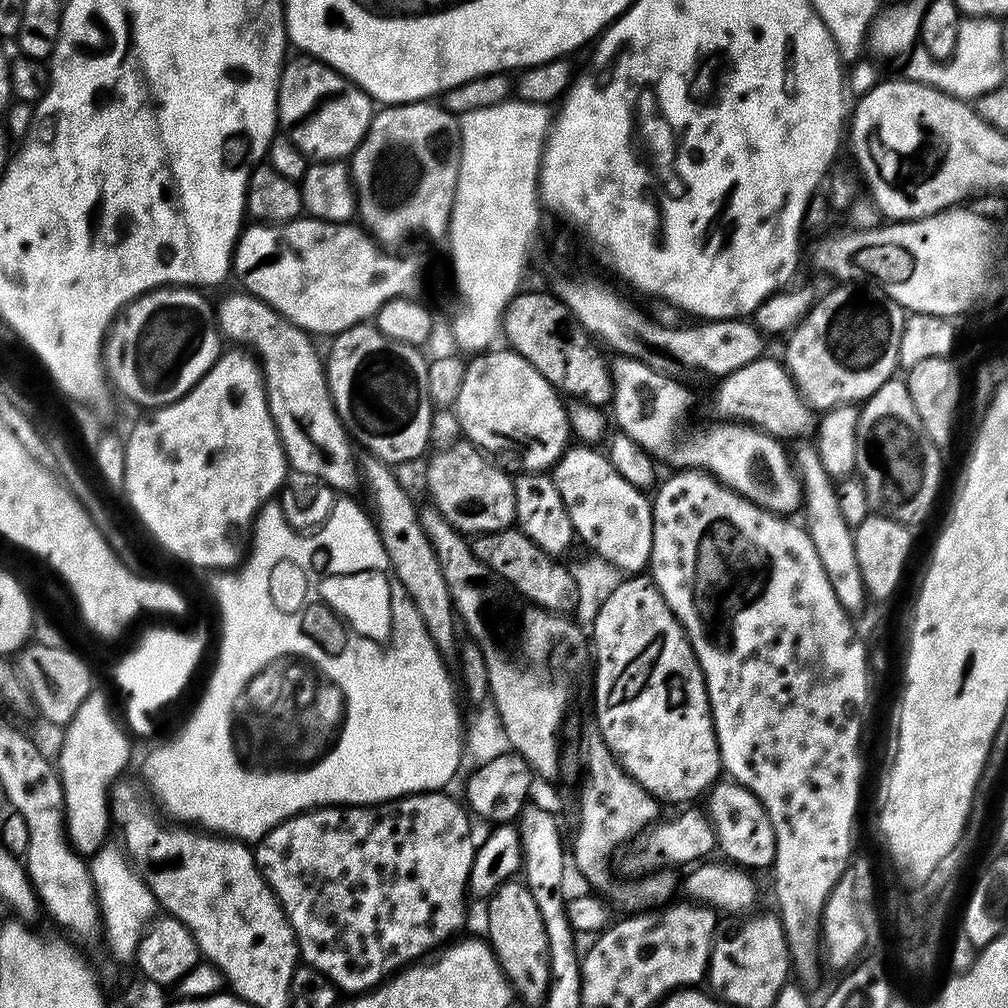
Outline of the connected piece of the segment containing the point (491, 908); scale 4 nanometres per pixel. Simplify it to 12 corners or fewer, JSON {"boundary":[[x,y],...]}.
{"boundary":[[513,878],[486,900],[486,939],[515,995],[543,1005],[551,950],[538,904]]}

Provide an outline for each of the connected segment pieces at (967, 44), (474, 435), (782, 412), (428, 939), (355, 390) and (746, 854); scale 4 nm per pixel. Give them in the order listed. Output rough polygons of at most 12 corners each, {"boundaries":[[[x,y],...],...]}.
{"boundaries":[[[961,19],[949,60],[925,48],[907,79],[973,102],[1004,80],[1001,21]],[[481,351],[454,405],[509,473],[570,444],[565,401],[526,358]],[[779,359],[719,381],[717,417],[777,438],[818,427]],[[443,791],[321,806],[254,848],[299,959],[363,994],[464,928]],[[368,322],[336,333],[328,393],[389,466],[429,451],[417,345]],[[717,782],[706,813],[719,851],[771,869],[776,831],[748,788]]]}

